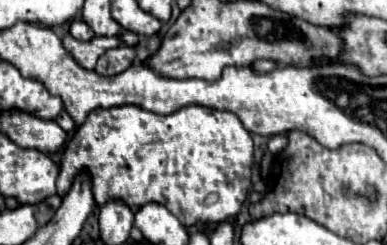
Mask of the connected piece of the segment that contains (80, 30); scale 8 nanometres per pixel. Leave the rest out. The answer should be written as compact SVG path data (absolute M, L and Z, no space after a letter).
M75 20L75 22L71 22L71 36L73 38L77 38L77 40L91 40L93 36L95 36L95 32L83 22L83 20Z

